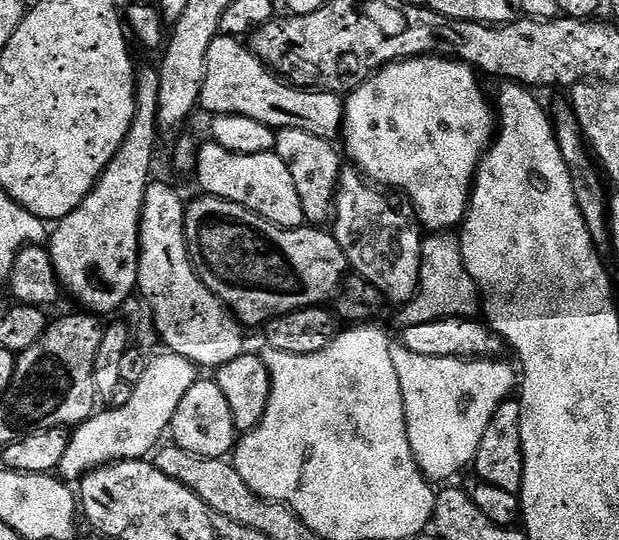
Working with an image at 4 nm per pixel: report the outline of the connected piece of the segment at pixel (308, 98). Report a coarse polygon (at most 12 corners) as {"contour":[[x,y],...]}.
{"contour":[[236,37],[207,47],[202,110],[342,132],[336,93],[299,89]]}

